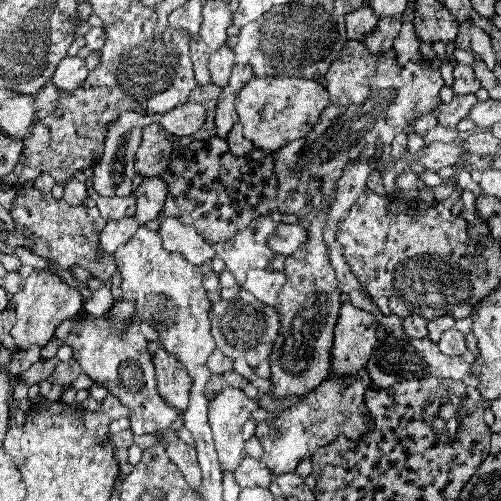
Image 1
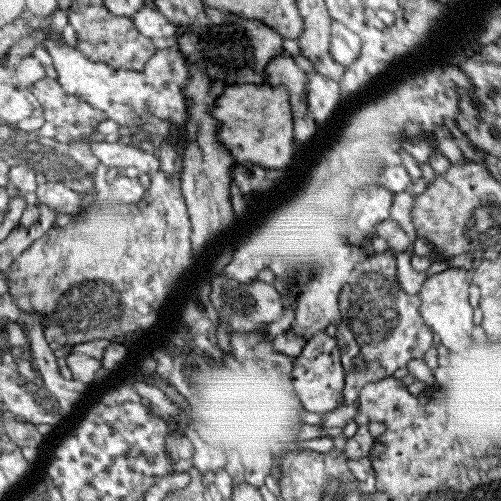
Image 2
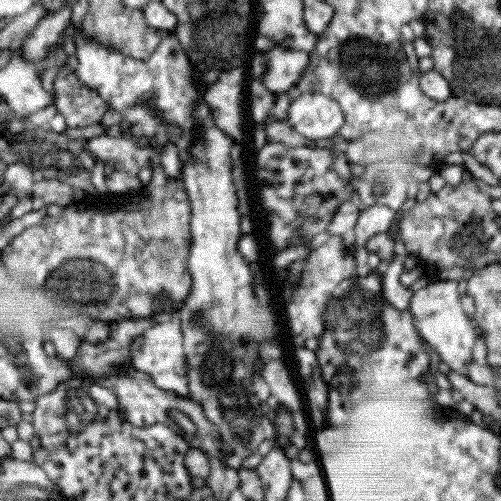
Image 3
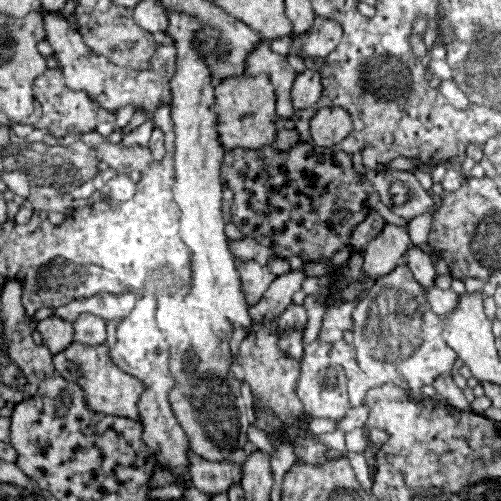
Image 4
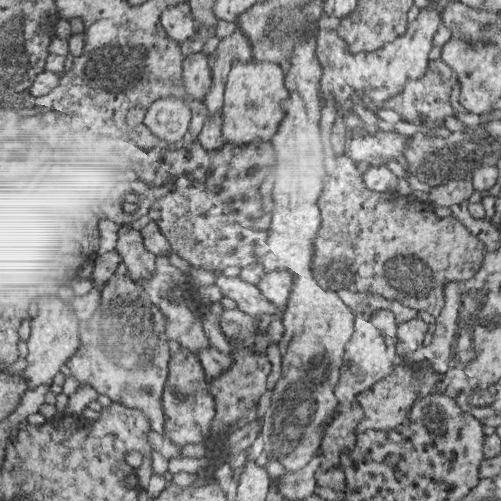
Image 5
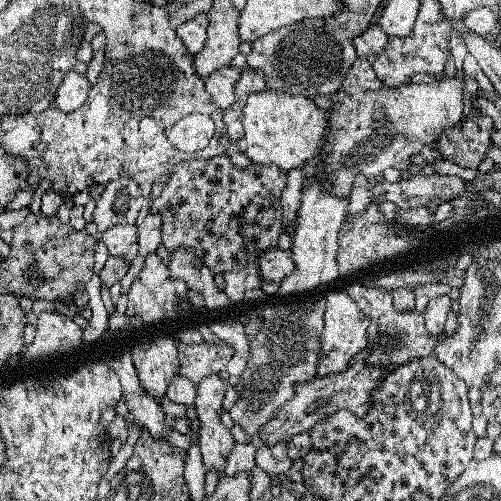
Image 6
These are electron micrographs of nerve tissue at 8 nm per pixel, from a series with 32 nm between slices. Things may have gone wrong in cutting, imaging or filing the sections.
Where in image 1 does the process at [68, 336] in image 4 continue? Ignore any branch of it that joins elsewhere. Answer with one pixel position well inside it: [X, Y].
[454, 344]

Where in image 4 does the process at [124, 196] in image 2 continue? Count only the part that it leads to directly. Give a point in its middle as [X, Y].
[120, 188]

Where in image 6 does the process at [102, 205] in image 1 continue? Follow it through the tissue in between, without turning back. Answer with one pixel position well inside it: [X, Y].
[124, 240]

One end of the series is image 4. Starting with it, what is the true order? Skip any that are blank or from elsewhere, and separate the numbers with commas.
4, 5, 2, 3, 6, 1

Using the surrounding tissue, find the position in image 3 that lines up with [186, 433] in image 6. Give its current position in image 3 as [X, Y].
[304, 462]

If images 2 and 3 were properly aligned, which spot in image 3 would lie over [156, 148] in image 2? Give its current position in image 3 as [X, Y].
[158, 141]

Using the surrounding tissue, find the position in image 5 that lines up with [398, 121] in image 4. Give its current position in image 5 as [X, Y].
[100, 110]

